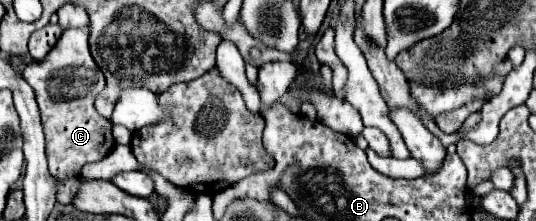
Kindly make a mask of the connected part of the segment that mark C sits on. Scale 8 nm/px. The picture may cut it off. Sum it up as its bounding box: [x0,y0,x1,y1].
[22,28,114,180]

